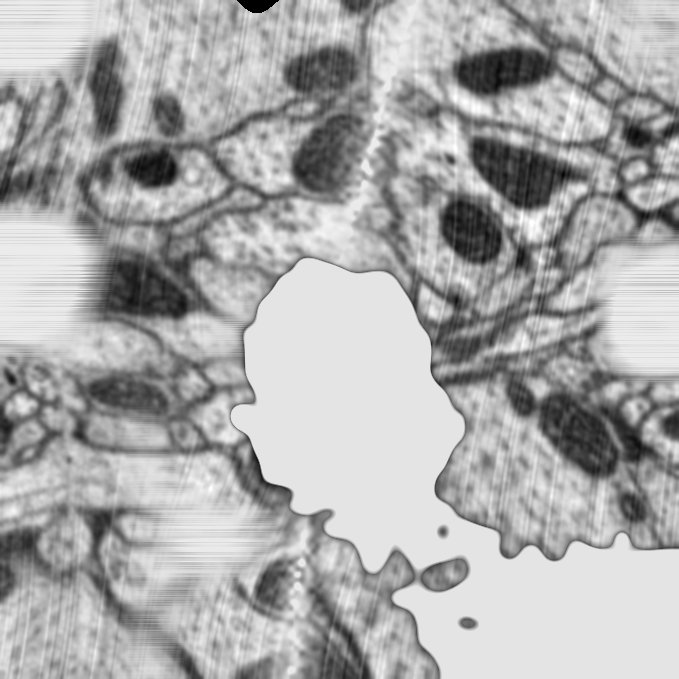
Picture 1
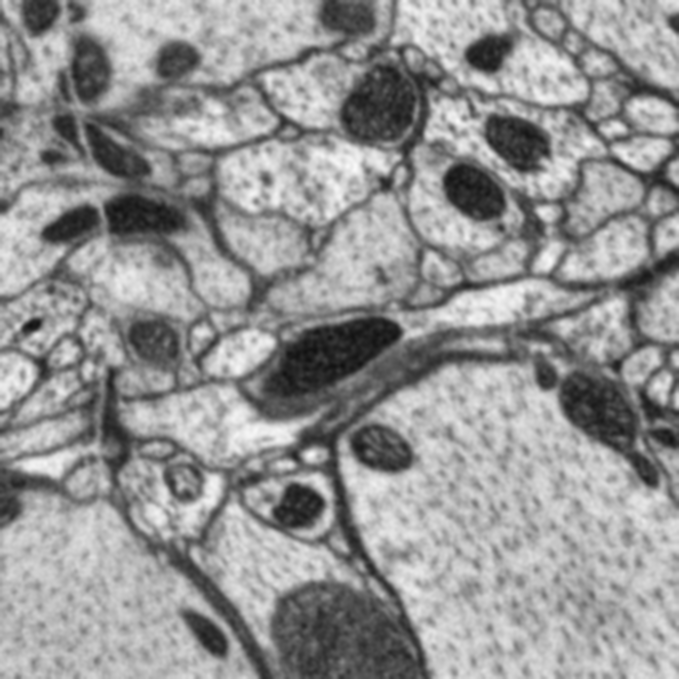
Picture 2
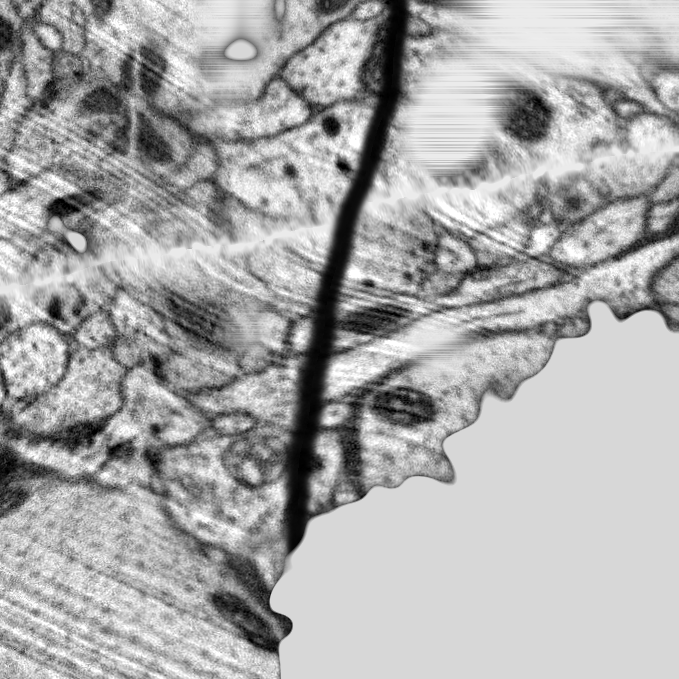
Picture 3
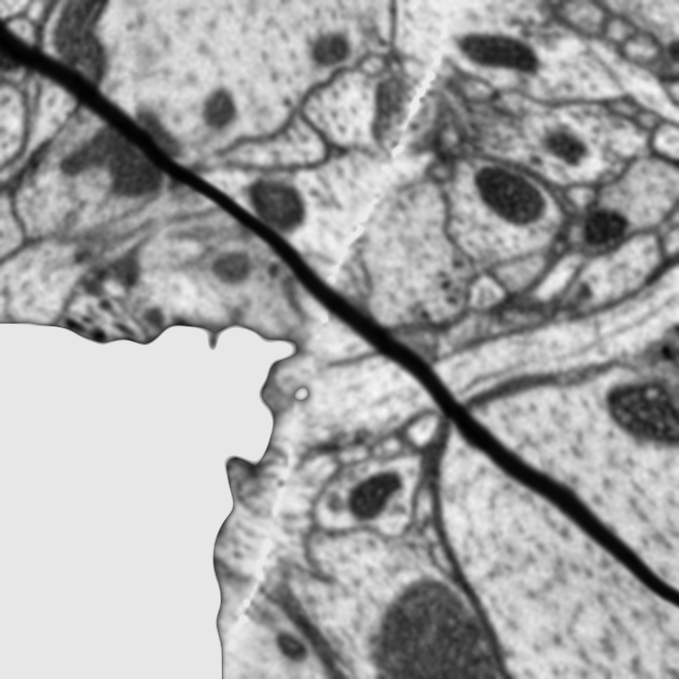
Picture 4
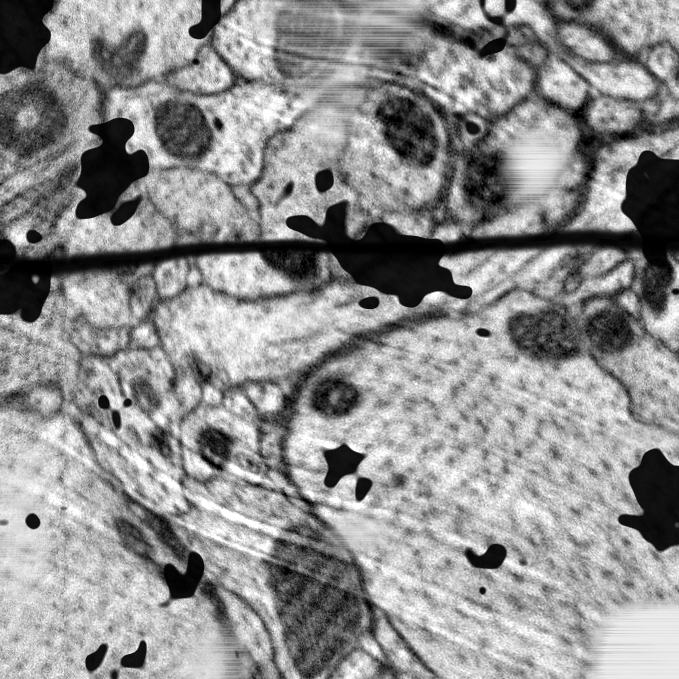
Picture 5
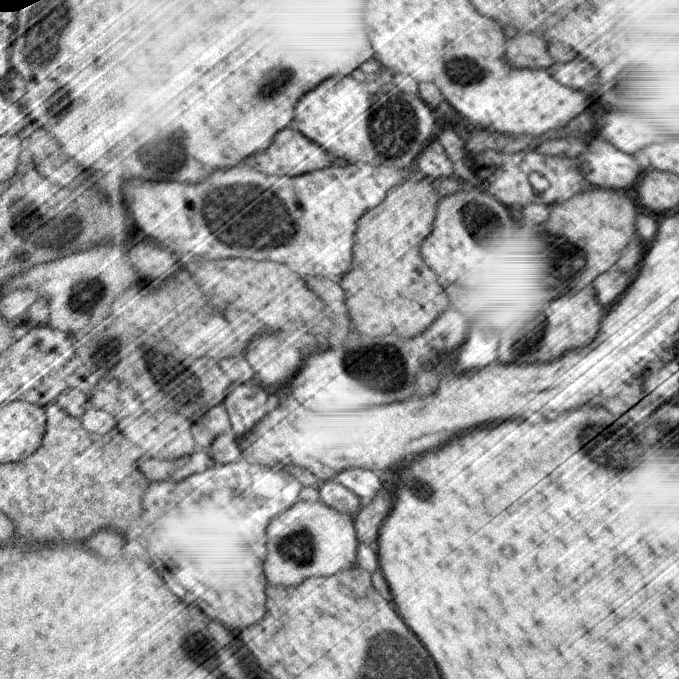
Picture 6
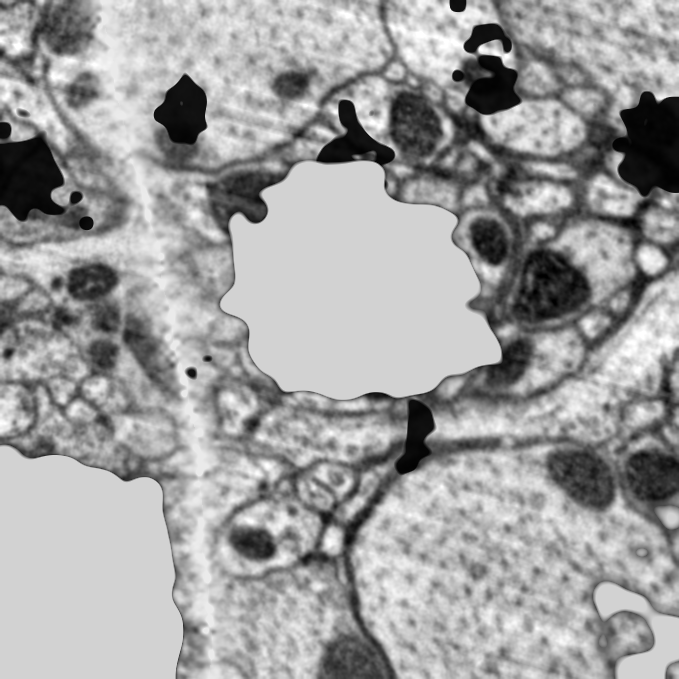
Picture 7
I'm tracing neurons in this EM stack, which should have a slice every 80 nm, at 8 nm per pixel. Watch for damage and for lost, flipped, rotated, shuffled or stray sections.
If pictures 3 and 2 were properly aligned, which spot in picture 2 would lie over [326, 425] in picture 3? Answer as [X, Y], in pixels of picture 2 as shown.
[314, 464]

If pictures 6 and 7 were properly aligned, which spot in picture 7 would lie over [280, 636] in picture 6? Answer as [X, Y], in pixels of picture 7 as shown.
[238, 624]

